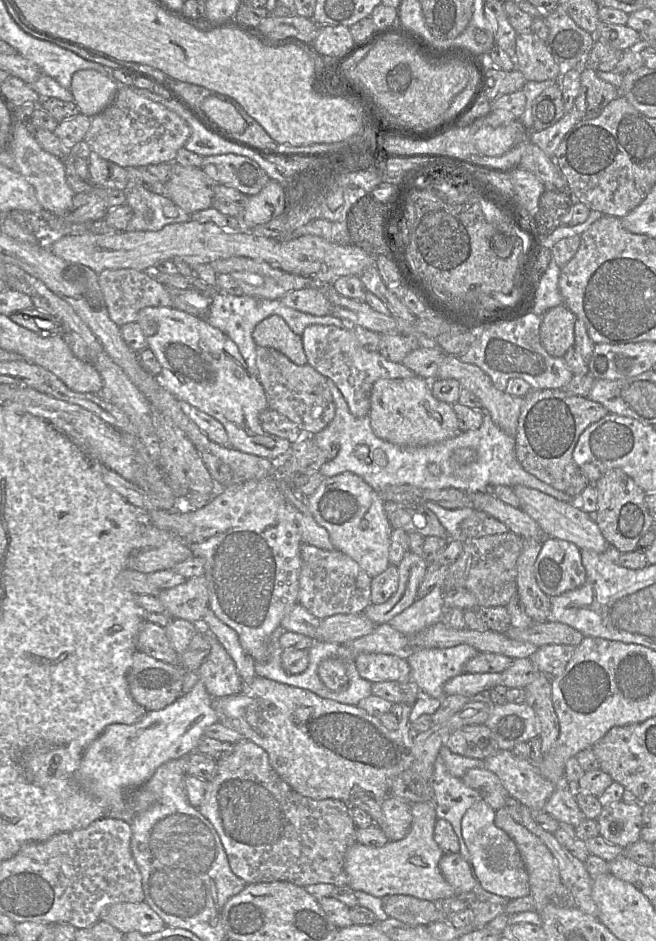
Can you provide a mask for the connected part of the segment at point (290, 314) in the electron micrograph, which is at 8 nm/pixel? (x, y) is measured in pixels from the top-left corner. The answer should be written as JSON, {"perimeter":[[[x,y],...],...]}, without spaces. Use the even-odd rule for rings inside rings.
{"perimeter":[[[218,291],[213,297],[210,310],[204,319],[210,325],[218,328],[225,333],[231,340],[238,346],[241,355],[243,356],[248,369],[251,373],[258,376],[258,369],[256,365],[256,348],[257,345],[253,339],[252,333],[255,326],[265,318],[277,315],[285,320],[289,328],[297,335],[303,335],[306,327],[310,325],[332,325],[338,328],[353,327],[356,325],[348,325],[345,320],[339,319],[332,315],[314,316],[311,314],[303,313],[285,306],[280,299],[269,300],[258,298],[254,296],[234,296],[222,291]]]}

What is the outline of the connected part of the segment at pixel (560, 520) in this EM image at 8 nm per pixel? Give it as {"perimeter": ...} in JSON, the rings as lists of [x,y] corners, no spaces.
{"perimeter":[[[522,485],[514,486],[513,491],[520,501],[520,508],[537,522],[546,537],[565,540],[575,544],[580,550],[586,549],[597,553],[607,552],[611,548],[593,515],[577,505],[578,498],[574,498],[572,502],[564,502]]]}

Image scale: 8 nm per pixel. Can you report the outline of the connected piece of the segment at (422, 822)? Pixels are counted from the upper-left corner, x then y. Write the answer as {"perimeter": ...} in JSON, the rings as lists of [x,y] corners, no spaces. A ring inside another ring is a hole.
{"perimeter":[[[432,802],[412,803],[411,811],[411,829],[403,839],[389,841],[378,848],[355,843],[348,850],[344,869],[348,885],[354,891],[363,891],[378,898],[394,894],[411,895],[436,903],[457,895],[439,869],[444,853],[434,840],[437,815]]]}

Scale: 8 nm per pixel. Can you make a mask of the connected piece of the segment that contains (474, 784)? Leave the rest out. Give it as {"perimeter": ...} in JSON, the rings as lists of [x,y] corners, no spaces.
{"perimeter":[[[484,768],[469,769],[461,780],[467,787],[477,791],[494,811],[504,807],[509,798],[500,779],[493,772]]]}

